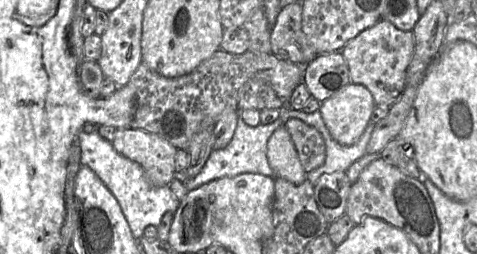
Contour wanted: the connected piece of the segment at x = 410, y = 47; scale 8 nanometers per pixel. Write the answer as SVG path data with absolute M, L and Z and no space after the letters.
M380 19L348 41L341 52L349 68L350 82L365 86L372 94L376 106L390 107L406 86L407 68L414 50L413 31L402 31L389 21Z

